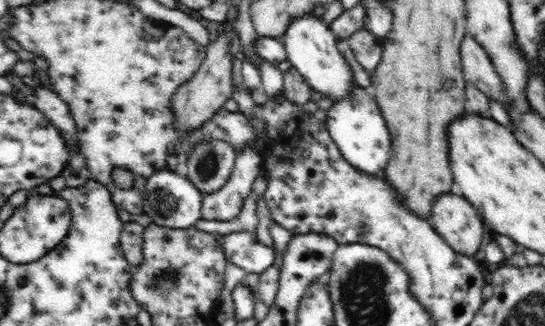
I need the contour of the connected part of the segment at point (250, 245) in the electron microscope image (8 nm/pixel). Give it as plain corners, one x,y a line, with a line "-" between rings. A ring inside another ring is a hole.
234,231
222,235
221,245
227,256
229,263
234,263
236,266
244,269
247,273
256,272
263,273
265,268
274,264
274,250
258,240
255,233
246,231

